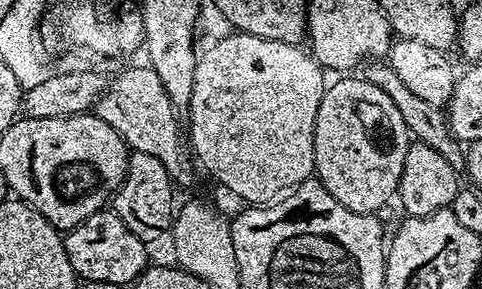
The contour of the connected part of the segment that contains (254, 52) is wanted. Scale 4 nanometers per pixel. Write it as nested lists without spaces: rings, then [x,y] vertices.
[[[229,32],[226,38],[218,40],[214,46],[200,51],[195,68],[195,84],[191,88],[191,104],[187,115],[187,142],[191,147],[194,159],[218,182],[226,186],[237,198],[242,198],[245,204],[267,206],[270,202],[286,195],[308,178],[314,177],[313,157],[315,156],[315,116],[319,116],[319,100],[323,100],[327,85],[327,74],[320,64],[313,59],[308,49],[301,46],[283,44],[279,40],[263,40],[263,36],[251,36],[240,32]]]

